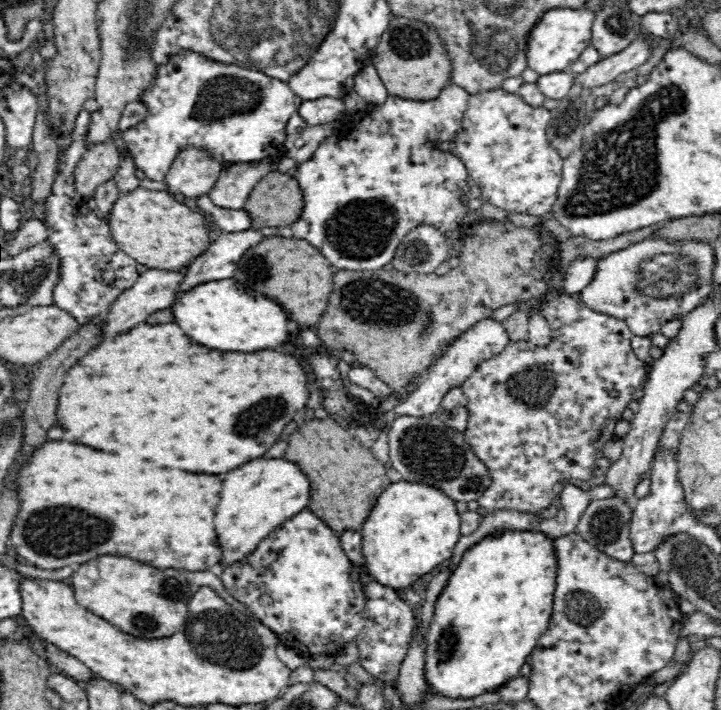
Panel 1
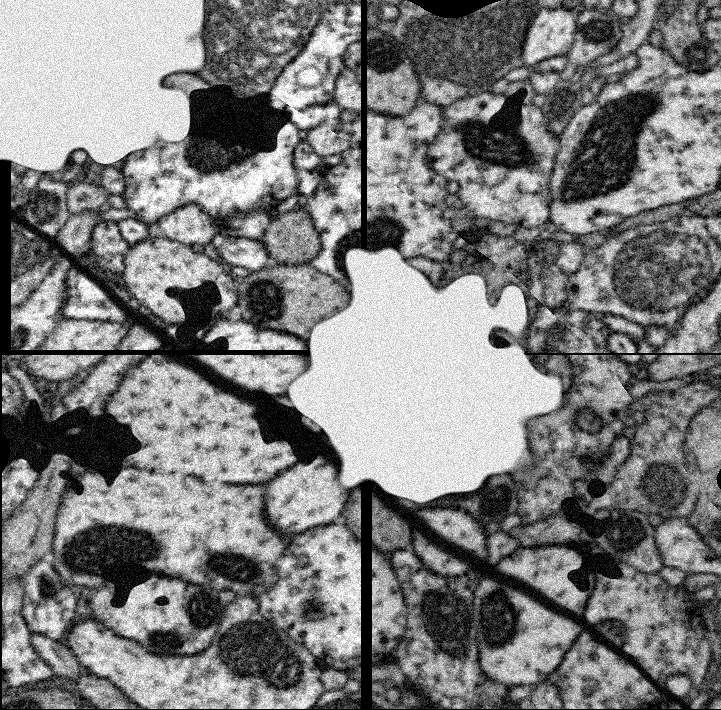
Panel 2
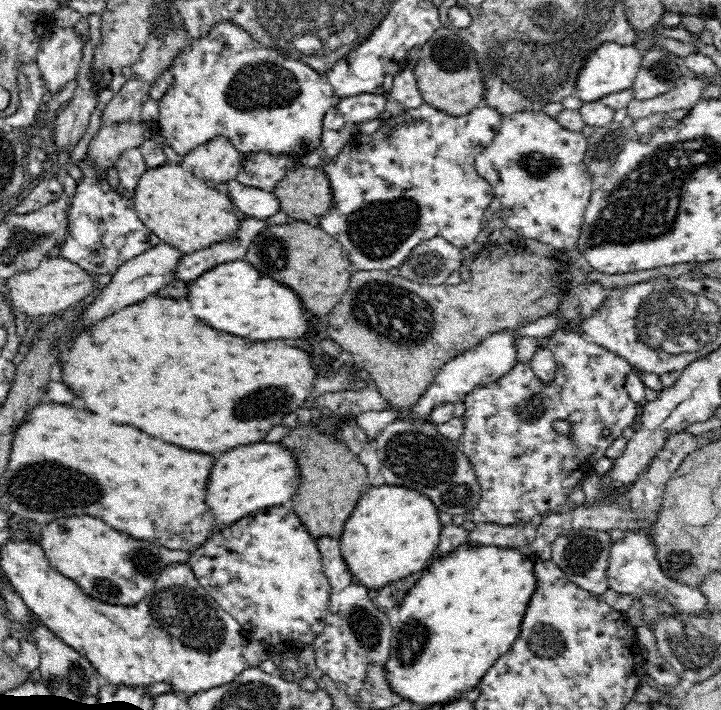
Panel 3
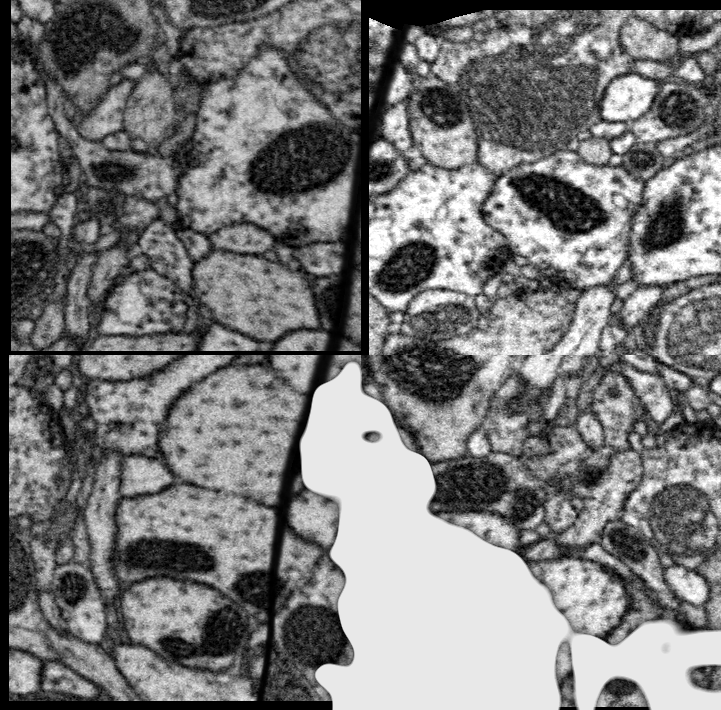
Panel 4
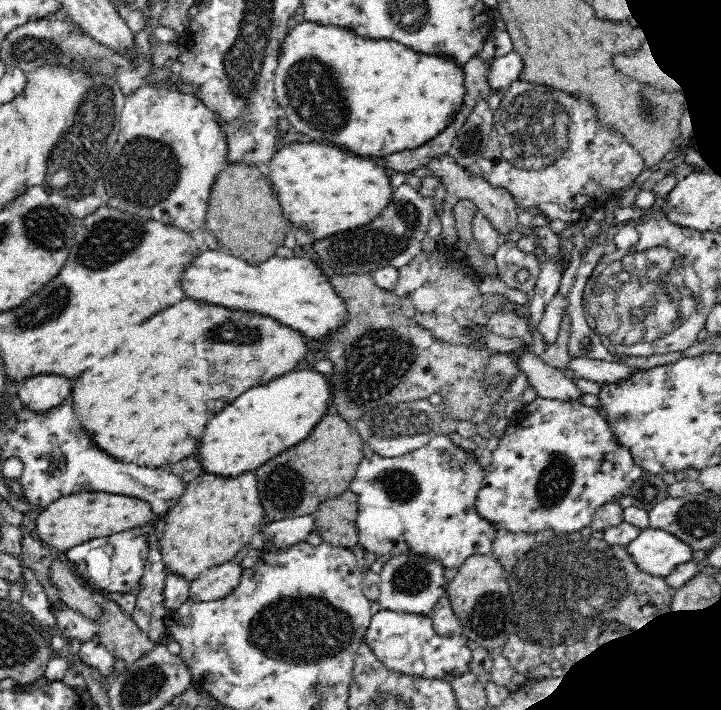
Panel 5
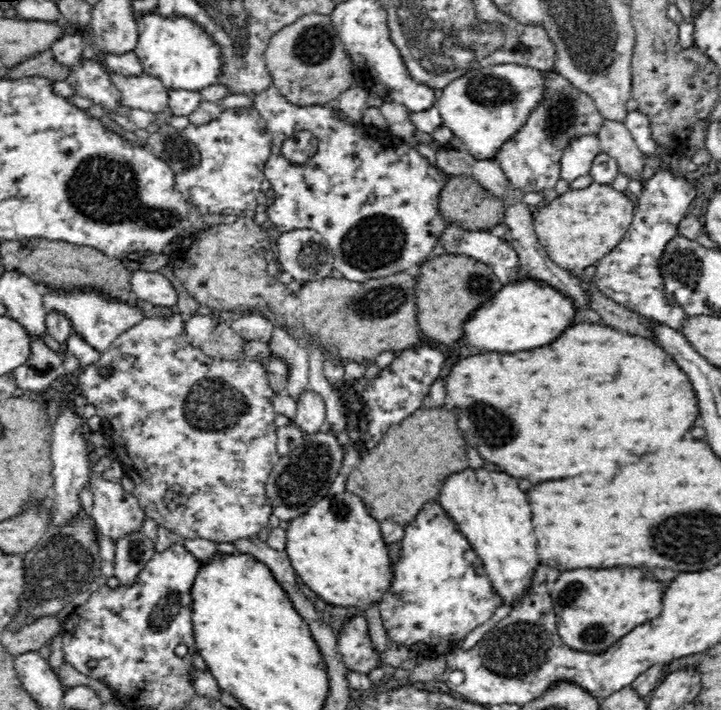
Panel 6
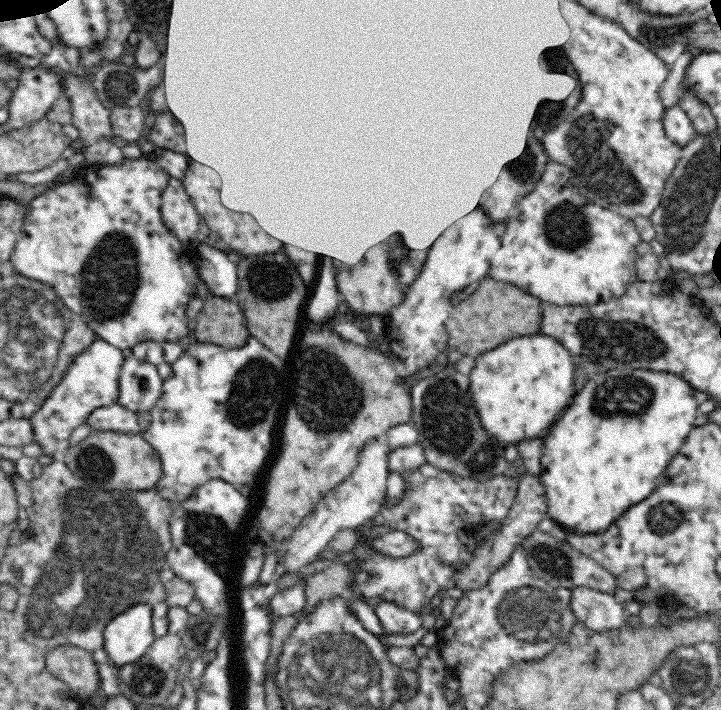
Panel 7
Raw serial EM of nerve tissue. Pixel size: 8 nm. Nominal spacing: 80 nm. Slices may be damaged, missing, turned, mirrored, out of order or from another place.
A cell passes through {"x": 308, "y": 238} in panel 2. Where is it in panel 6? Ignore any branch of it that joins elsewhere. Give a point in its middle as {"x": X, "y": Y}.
{"x": 463, "y": 202}

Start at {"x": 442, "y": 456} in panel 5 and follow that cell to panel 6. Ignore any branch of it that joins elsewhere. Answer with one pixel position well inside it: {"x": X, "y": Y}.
{"x": 374, "y": 200}

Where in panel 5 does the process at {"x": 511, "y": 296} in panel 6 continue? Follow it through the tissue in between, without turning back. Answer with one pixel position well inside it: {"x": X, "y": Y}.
{"x": 266, "y": 420}

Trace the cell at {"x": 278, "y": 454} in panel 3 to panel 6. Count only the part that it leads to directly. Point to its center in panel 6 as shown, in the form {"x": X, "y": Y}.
{"x": 489, "y": 508}

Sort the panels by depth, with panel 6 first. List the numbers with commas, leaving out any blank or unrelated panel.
6, 1, 3, 2, 7, 4, 5

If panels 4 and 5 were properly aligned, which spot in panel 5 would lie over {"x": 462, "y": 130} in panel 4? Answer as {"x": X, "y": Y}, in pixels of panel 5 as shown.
{"x": 498, "y": 589}

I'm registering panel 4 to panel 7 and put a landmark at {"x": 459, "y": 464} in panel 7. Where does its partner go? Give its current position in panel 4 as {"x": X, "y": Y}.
{"x": 516, "y": 488}

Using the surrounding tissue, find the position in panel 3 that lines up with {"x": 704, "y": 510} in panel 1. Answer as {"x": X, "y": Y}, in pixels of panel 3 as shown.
{"x": 679, "y": 557}

